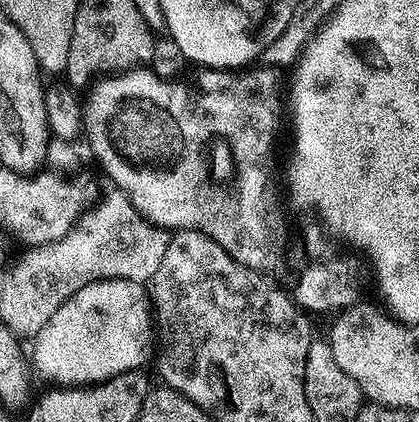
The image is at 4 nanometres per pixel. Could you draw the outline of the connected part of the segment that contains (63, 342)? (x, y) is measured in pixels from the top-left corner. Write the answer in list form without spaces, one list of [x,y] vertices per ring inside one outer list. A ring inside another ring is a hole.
[[[128,279],[90,283],[57,309],[33,339],[32,368],[50,384],[91,386],[145,367],[155,349],[153,304],[148,288]]]

